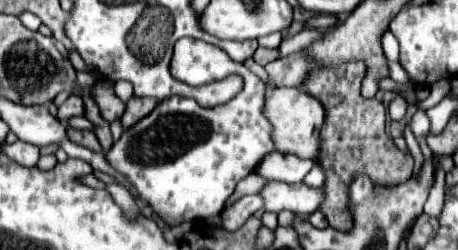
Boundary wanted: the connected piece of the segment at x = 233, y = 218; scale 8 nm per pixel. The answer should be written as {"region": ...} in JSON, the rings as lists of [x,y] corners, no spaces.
{"region":[[[245,195],[233,205],[225,207],[221,213],[221,227],[229,231],[237,231],[255,211],[263,209],[261,197],[259,195]]]}

